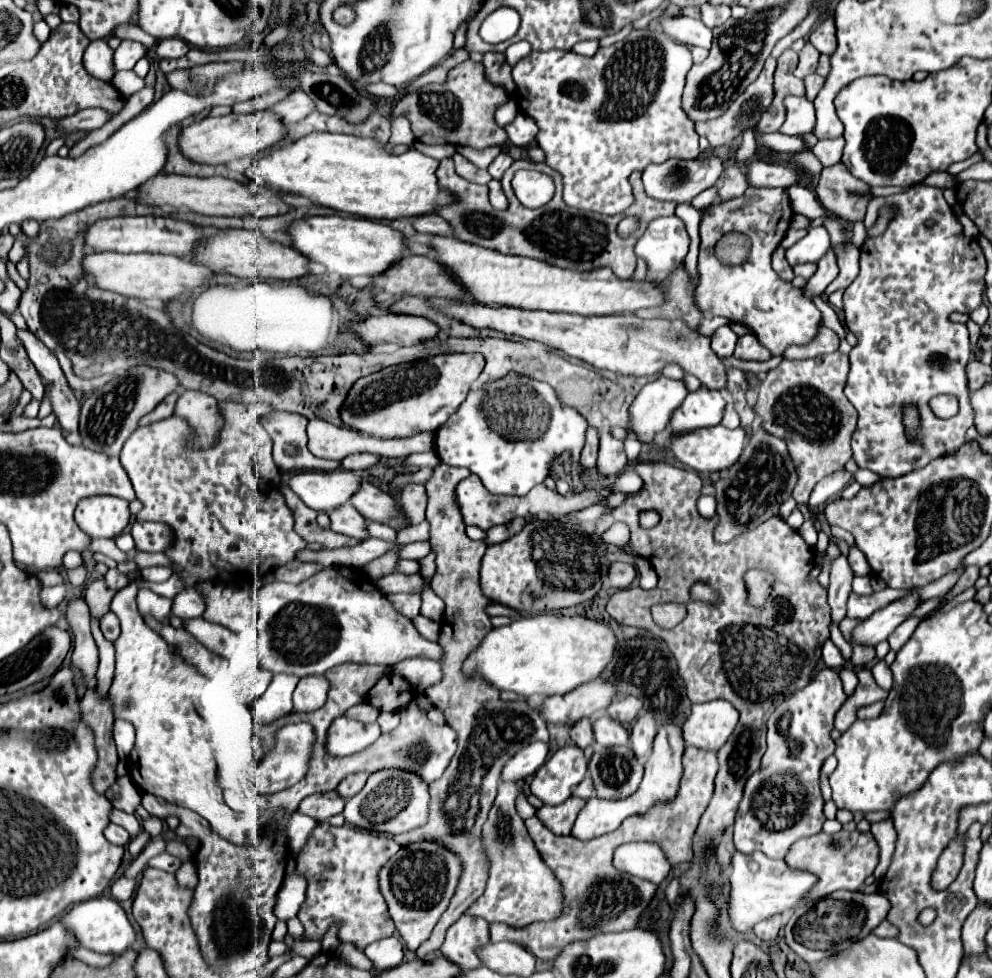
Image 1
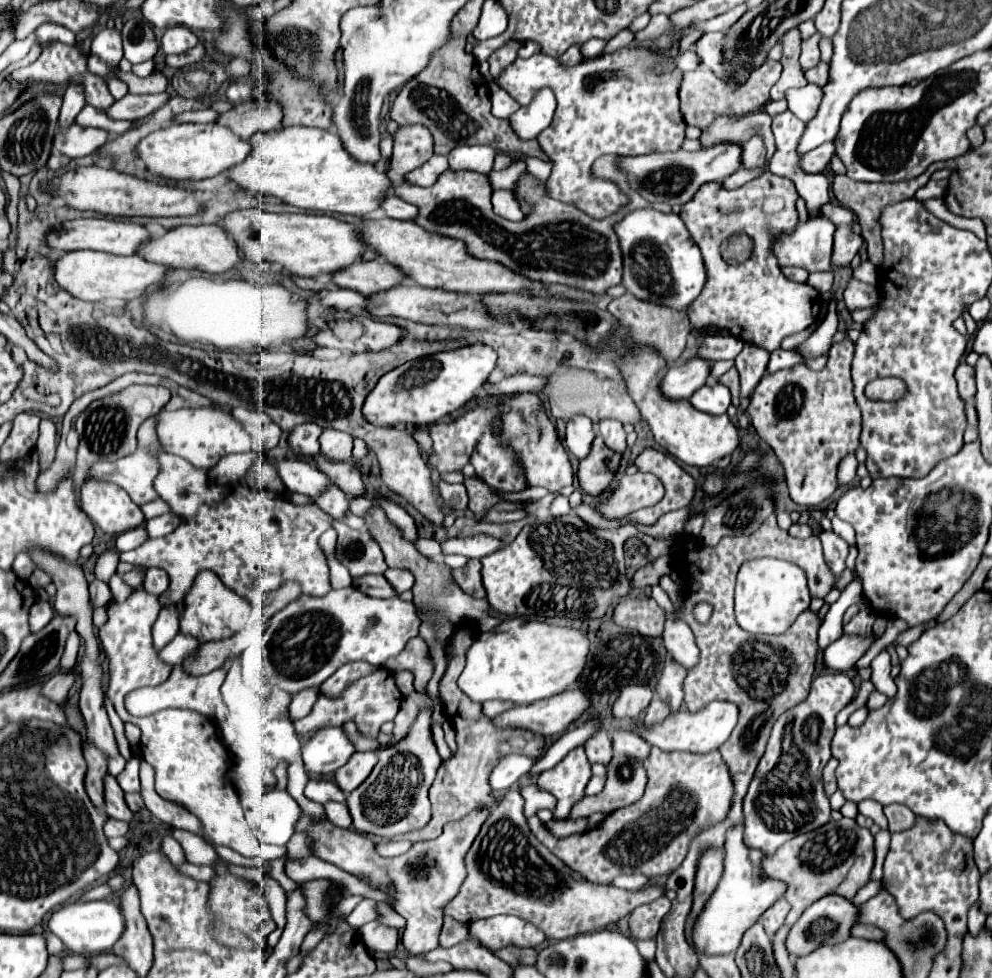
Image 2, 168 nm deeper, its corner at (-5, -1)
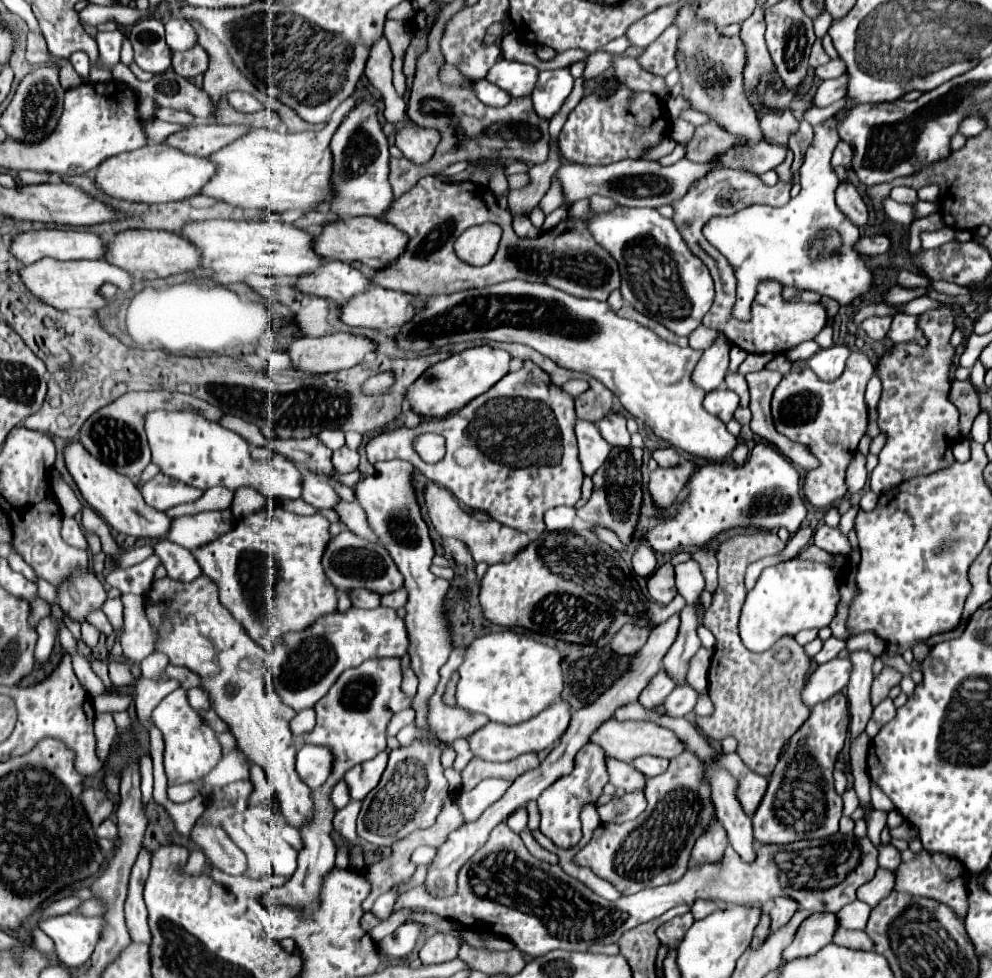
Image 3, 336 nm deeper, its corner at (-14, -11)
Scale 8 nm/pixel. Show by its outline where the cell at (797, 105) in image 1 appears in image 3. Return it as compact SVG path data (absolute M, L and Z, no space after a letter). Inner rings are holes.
M842 75L838 79L828 79L828 81L822 81L812 97L812 103L816 107L828 107L840 99L844 99L846 95L846 83L848 83L848 77Z

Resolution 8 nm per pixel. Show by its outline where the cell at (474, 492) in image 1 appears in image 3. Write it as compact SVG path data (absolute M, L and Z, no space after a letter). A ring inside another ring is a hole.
M680 463L678 467L670 467L670 469L656 469L650 477L650 497L654 501L654 507L658 509L666 509L670 505L674 505L678 501L680 491L688 485L690 473L694 469L694 463Z

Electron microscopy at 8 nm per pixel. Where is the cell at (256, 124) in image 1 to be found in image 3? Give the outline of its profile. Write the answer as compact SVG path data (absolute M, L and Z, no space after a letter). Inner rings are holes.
M144 145L142 149L120 153L96 167L96 183L100 189L112 197L140 201L140 203L168 203L200 195L202 185L214 177L218 165L206 157L194 157L182 153L170 145Z

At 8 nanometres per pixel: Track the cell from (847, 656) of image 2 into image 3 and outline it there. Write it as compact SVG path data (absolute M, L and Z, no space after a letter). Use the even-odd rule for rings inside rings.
M832 659L820 665L806 681L802 691L802 699L808 707L814 707L820 701L830 699L840 693L850 681L850 661L848 659Z

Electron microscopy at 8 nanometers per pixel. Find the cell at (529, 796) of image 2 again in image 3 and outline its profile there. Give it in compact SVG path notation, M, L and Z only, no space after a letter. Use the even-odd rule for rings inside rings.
M526 807L516 809L516 811L506 819L506 823L508 823L508 827L510 827L512 831L520 833L520 831L528 825L528 811L526 811Z

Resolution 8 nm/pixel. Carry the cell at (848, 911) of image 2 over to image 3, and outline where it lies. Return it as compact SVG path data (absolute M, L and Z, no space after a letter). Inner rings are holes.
M814 913L798 929L796 939L790 947L784 949L784 961L798 957L810 957L832 943L832 937L838 929L838 917L834 913Z

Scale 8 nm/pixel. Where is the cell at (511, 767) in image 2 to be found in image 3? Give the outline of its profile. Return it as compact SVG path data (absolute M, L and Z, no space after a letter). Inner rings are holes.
M484 779L478 787L460 795L460 809L464 813L464 821L472 821L480 817L480 813L494 801L498 801L506 789L512 785L508 779Z

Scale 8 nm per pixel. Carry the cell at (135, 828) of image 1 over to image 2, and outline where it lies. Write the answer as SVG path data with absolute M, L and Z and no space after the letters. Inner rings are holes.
M105 775L105 813L113 819L131 821L133 813L125 805L125 793L113 775Z

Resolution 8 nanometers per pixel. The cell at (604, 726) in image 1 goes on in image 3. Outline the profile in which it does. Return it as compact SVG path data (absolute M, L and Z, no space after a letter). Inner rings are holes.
M652 755L636 757L632 763L644 777L654 777L654 775L660 775L660 773L664 773L668 769L668 761L666 759L652 757Z

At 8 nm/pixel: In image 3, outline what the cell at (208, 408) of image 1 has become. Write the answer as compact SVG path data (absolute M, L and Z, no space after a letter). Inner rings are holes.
M152 411L146 417L146 435L152 461L160 465L162 473L202 491L214 485L224 485L228 489L252 485L268 499L298 499L302 493L302 471L290 459L274 455L268 461L254 461L248 441L198 413Z

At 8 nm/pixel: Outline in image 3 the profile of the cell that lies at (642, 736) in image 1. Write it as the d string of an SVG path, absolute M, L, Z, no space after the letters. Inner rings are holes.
M690 685L676 687L664 701L666 715L668 717L686 717L696 705L696 697L698 697L698 693Z

